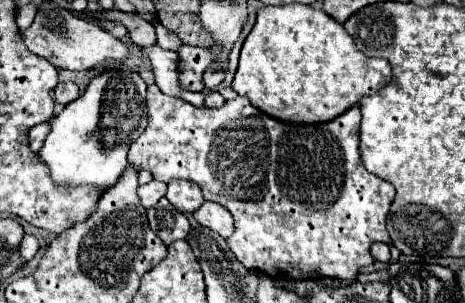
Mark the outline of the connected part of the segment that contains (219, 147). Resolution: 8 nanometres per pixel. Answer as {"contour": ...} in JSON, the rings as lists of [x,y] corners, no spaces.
{"contour":[[[151,84],[147,88],[147,106],[149,106],[149,124],[145,128],[145,132],[135,140],[135,144],[129,150],[129,164],[133,164],[137,170],[149,170],[157,180],[161,182],[171,182],[175,178],[185,178],[185,180],[193,180],[203,188],[203,196],[205,200],[211,202],[219,202],[223,208],[227,208],[231,212],[231,216],[235,218],[235,234],[227,238],[227,244],[231,248],[231,252],[237,256],[237,260],[245,266],[245,268],[253,268],[273,280],[281,278],[281,280],[317,280],[317,278],[337,278],[337,280],[355,280],[359,274],[359,268],[369,266],[373,262],[371,254],[369,254],[369,246],[373,242],[391,242],[387,228],[385,228],[385,220],[391,208],[391,202],[395,198],[395,188],[393,184],[389,184],[387,180],[367,172],[361,164],[359,158],[359,122],[361,122],[361,112],[359,106],[351,106],[345,114],[339,114],[337,118],[323,122],[323,124],[291,124],[291,122],[283,122],[277,118],[271,118],[263,112],[259,112],[249,98],[237,96],[235,100],[227,100],[221,108],[195,108],[189,102],[183,102],[179,98],[171,98],[165,96],[155,84]]]}

